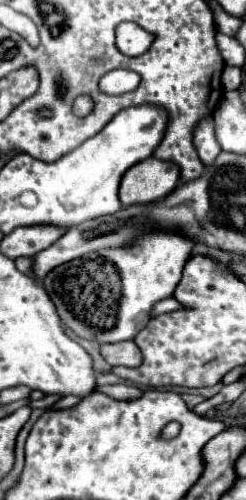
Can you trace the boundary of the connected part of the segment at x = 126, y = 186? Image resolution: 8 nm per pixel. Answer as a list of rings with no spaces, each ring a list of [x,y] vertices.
[[[148,157],[142,163],[132,165],[120,181],[120,203],[152,203],[166,197],[178,185],[180,169],[170,161],[158,161],[156,157]]]

